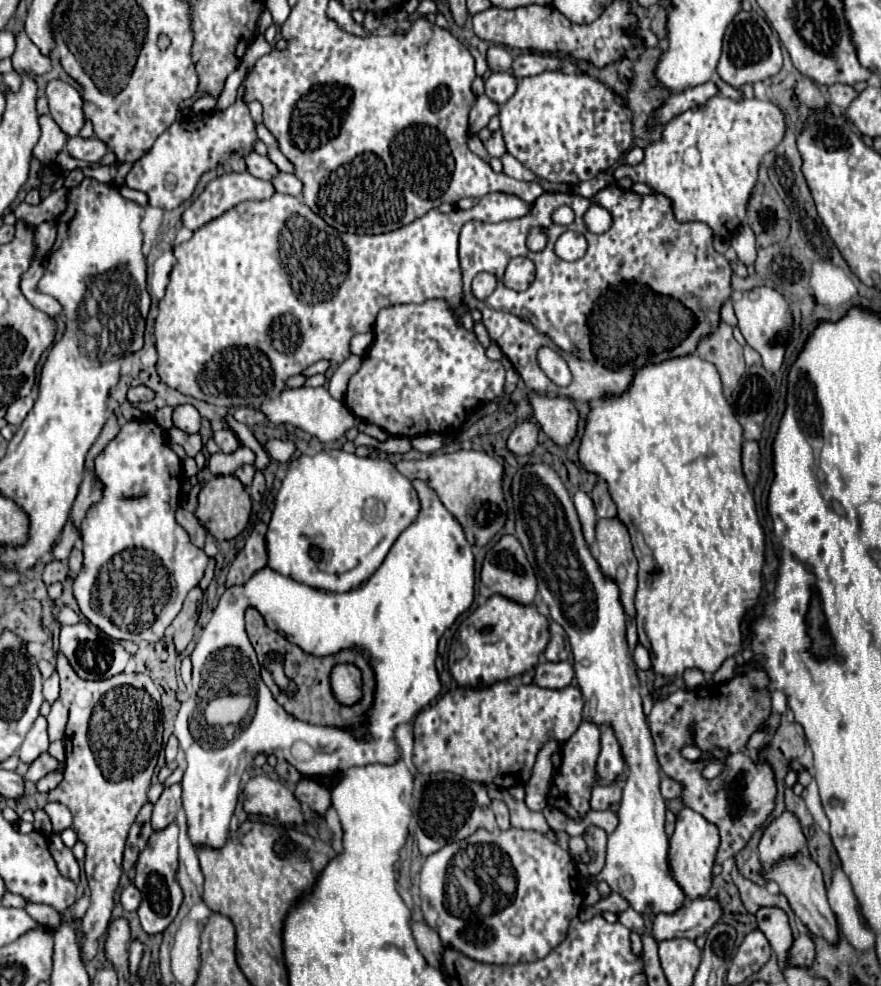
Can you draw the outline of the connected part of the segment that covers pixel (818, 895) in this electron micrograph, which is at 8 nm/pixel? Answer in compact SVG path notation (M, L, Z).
M799 852L799 856L795 856L795 860L781 860L779 864L775 864L775 868L765 870L765 878L767 880L775 880L781 886L781 894L787 896L793 912L809 928L811 936L825 938L829 944L837 944L839 942L837 920L835 920L835 916L833 916L831 908L829 908L829 902L827 902L821 868L817 866L817 862L807 852Z

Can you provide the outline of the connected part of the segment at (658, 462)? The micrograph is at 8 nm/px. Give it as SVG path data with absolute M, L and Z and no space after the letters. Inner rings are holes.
M697 354L683 356L679 360L667 360L663 364L641 368L631 388L623 396L609 396L601 406L591 408L587 418L585 436L581 440L579 448L579 460L589 472L599 474L603 480L607 480L611 488L611 496L617 504L619 518L629 526L631 520L631 540L633 550L639 560L639 572L637 572L637 592L635 592L635 608L637 608L637 624L643 626L649 642L651 642L651 668L661 676L681 676L687 668L697 668L705 674L713 674L719 670L719 666L729 658L735 656L743 646L743 632L741 622L745 614L757 604L759 594L763 590L763 578L761 568L765 564L765 534L759 524L757 512L755 512L755 500L753 492L743 476L741 470L741 444L743 444L743 428L735 420L735 414L731 412L723 390L721 380L713 364L699 360Z

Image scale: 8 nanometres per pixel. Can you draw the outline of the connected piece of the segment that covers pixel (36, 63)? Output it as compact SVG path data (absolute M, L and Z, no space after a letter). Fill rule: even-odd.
M25 30L17 34L17 48L13 52L13 68L15 72L31 72L35 76L51 70L51 58L41 54L41 50L31 42Z

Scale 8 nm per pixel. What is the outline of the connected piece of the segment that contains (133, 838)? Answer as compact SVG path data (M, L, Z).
M145 802L137 814L137 820L133 822L133 826L129 830L129 838L127 838L127 846L125 846L125 854L123 854L123 872L129 872L135 866L139 852L145 848L145 844L153 832L153 828L149 824L151 810L153 810L153 804Z

